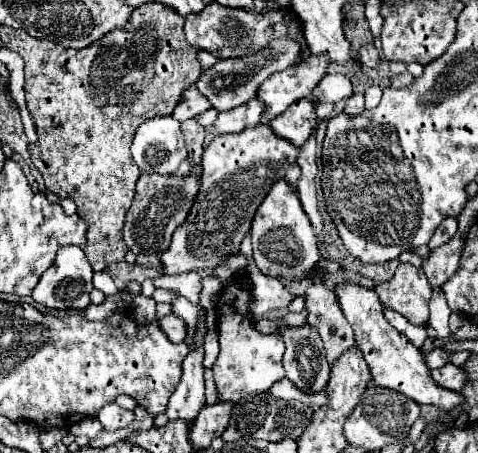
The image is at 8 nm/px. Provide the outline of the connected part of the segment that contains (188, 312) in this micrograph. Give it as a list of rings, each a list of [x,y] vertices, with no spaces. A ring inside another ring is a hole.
[[[178,297],[178,299],[172,303],[172,309],[174,309],[176,315],[180,315],[180,317],[186,321],[186,325],[188,325],[188,337],[186,337],[186,343],[192,345],[194,323],[198,321],[198,311],[196,311],[196,307],[194,307],[190,301],[186,301],[184,297]]]

